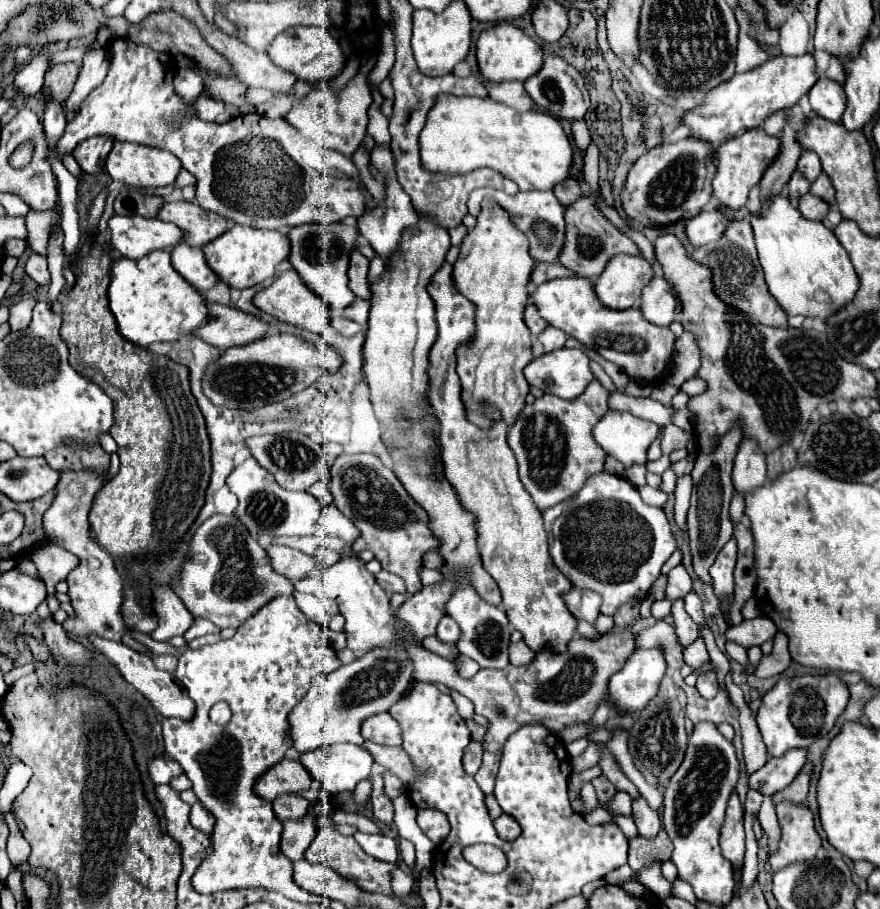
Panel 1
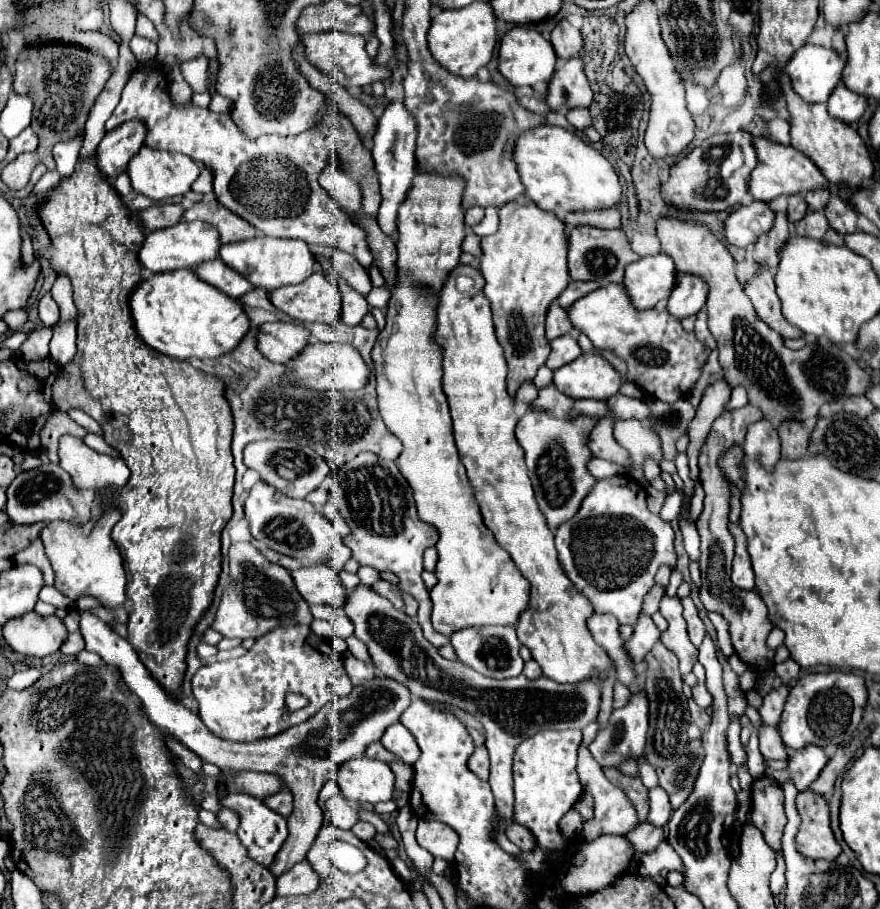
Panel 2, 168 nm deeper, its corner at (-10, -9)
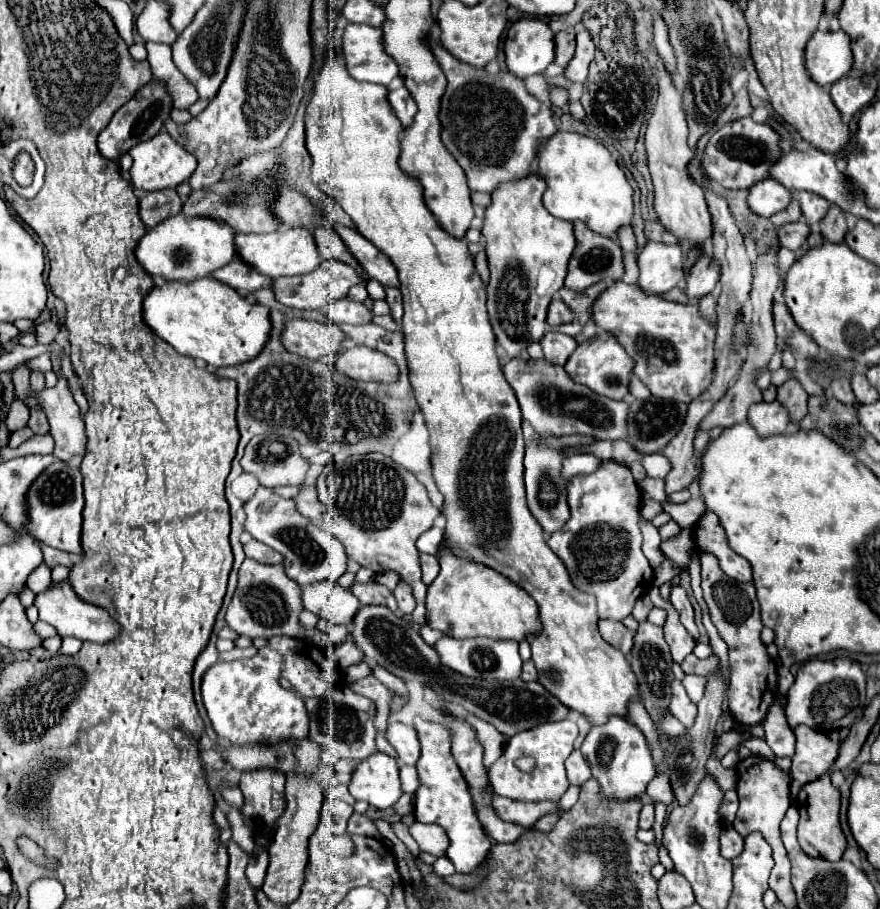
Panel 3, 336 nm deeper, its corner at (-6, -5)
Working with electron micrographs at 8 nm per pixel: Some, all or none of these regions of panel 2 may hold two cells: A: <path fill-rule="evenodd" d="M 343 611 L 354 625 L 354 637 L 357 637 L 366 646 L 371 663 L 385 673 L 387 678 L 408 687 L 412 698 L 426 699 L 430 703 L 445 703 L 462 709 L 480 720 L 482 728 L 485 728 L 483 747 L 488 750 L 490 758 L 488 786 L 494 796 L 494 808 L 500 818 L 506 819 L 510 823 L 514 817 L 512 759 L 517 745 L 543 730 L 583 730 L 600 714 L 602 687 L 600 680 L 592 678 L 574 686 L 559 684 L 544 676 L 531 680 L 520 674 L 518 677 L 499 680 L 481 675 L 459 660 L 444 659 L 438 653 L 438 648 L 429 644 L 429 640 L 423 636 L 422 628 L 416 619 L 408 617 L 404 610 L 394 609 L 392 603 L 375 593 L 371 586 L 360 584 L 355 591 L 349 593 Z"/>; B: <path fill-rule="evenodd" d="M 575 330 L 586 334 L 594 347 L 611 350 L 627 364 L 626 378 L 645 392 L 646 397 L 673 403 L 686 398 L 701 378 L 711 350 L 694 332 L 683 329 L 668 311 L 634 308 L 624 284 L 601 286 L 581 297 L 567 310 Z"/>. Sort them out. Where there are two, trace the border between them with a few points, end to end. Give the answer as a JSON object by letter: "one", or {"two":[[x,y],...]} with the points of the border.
{"A":"one","B":"one"}

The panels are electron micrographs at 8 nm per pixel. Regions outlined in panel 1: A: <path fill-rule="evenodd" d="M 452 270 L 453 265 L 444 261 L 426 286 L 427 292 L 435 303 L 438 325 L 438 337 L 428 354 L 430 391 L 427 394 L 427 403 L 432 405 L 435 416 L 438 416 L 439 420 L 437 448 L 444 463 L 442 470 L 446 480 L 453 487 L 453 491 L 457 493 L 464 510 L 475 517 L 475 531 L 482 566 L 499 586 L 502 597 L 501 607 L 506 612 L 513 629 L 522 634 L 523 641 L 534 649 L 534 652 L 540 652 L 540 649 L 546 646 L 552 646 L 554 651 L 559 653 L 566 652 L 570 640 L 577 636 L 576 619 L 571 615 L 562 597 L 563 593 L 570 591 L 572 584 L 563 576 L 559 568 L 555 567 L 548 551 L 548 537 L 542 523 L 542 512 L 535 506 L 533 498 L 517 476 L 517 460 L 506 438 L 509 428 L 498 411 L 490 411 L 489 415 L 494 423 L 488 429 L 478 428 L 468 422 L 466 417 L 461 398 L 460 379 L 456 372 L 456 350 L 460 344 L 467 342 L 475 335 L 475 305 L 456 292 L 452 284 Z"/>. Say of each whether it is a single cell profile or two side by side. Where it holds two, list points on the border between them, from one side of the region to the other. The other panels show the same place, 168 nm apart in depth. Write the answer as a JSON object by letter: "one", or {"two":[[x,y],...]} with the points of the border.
{"A":"one"}

